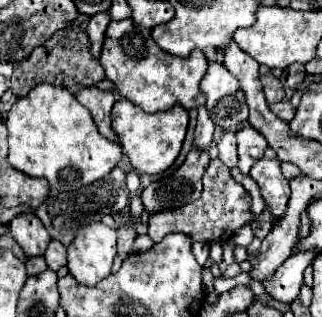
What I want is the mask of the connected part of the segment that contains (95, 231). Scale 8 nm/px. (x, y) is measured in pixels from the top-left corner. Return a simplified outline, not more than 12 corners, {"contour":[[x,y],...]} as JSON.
{"contour":[[89,223],[67,247],[69,273],[97,285],[111,273],[115,229]]}

